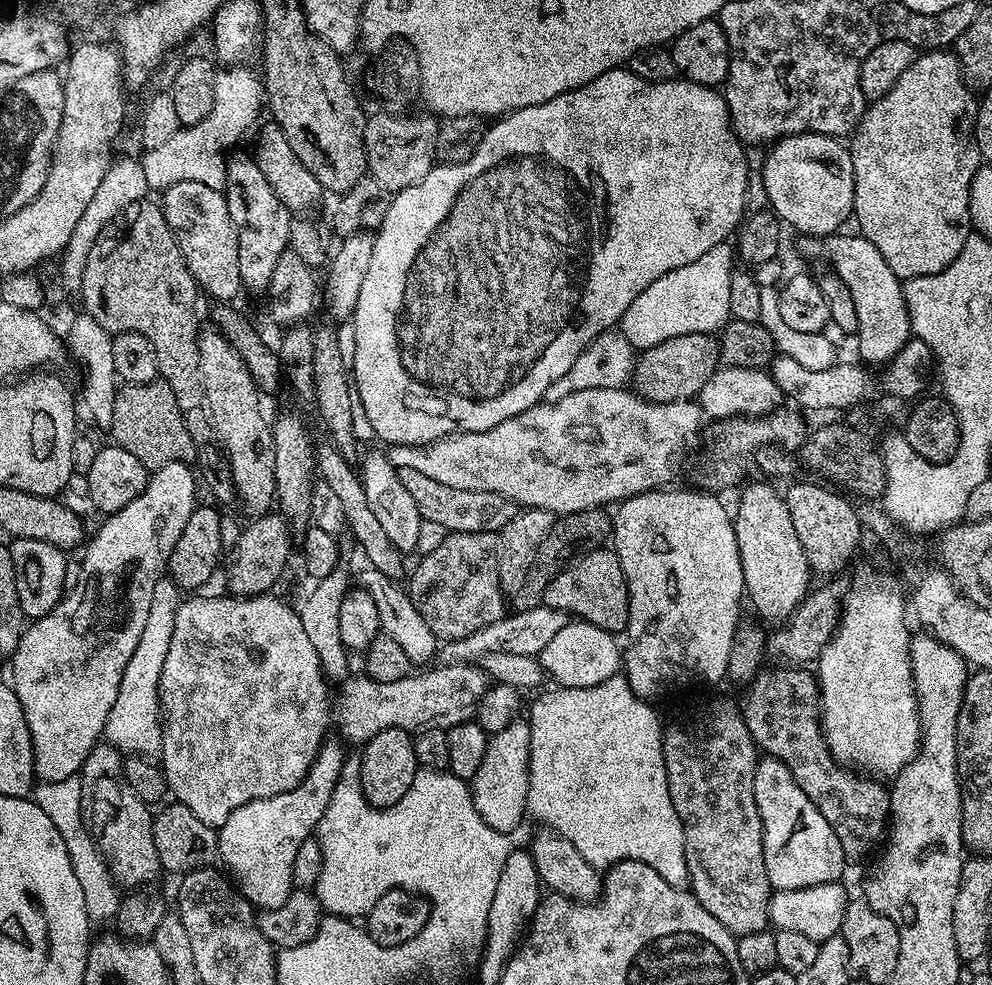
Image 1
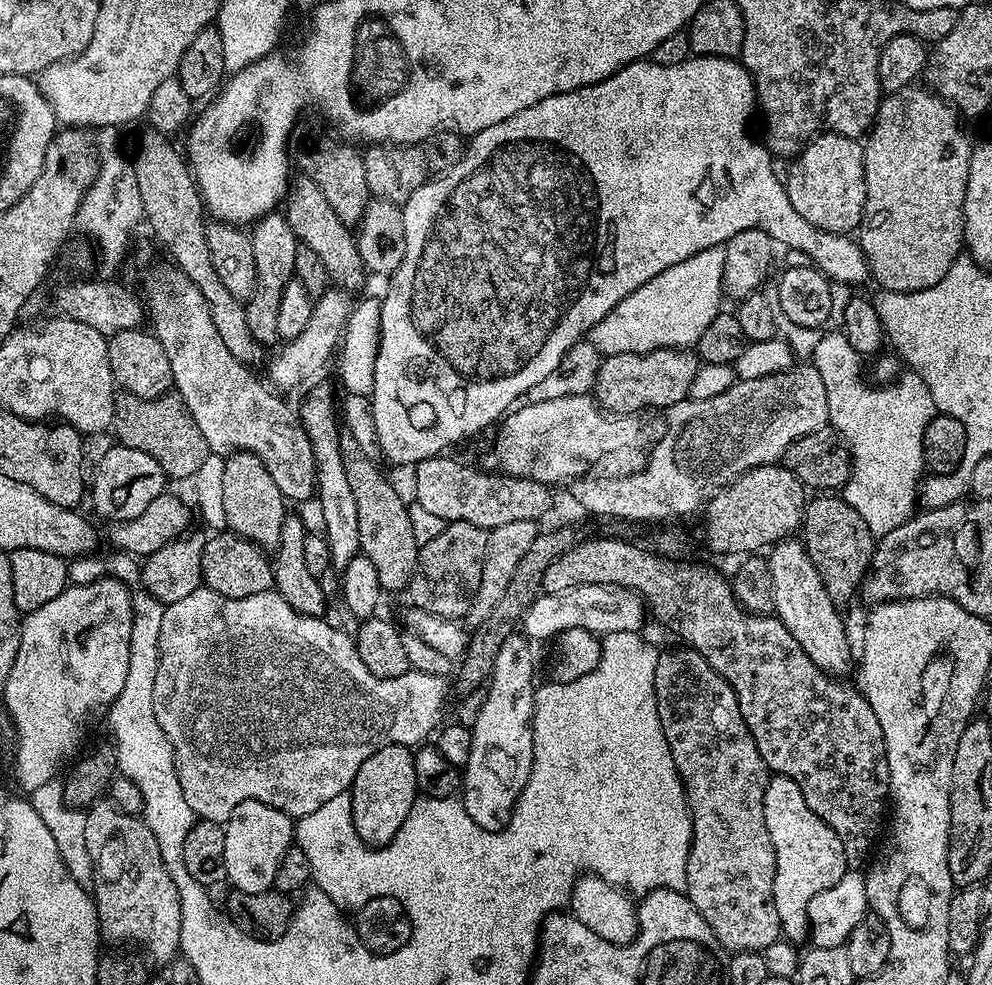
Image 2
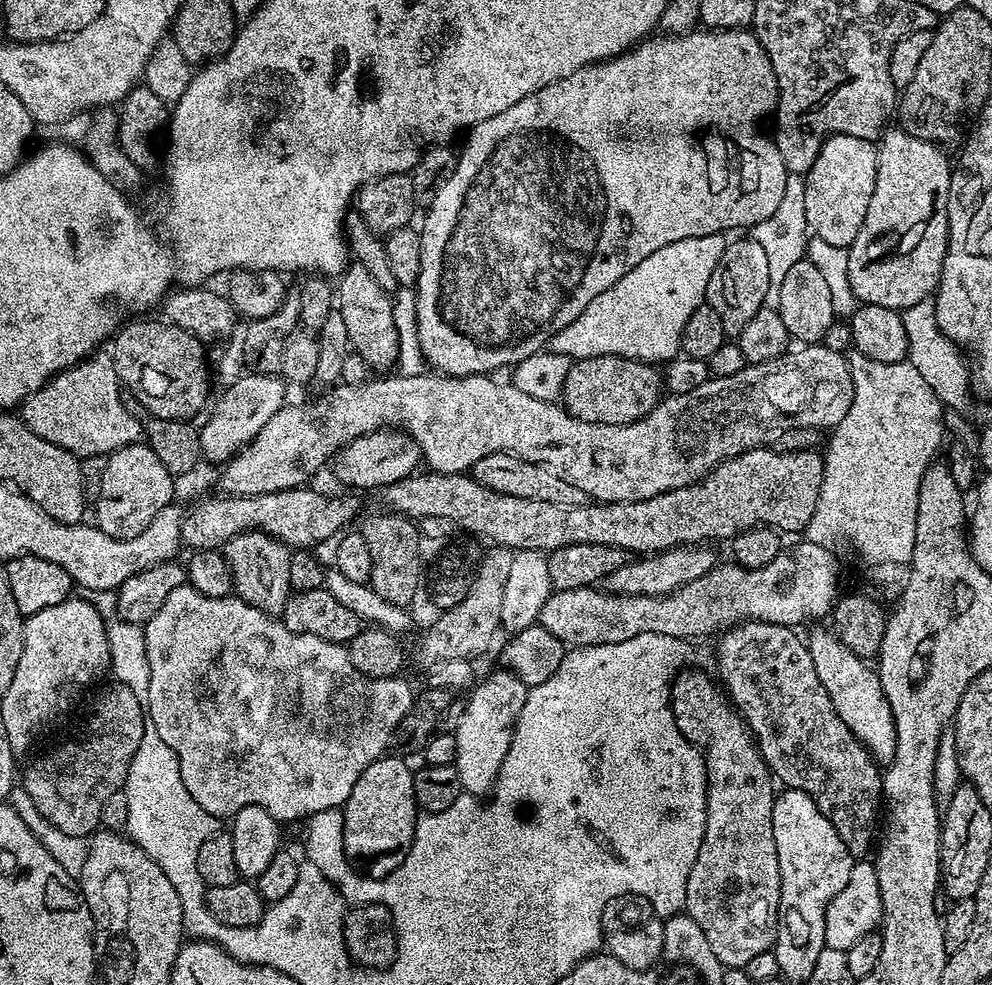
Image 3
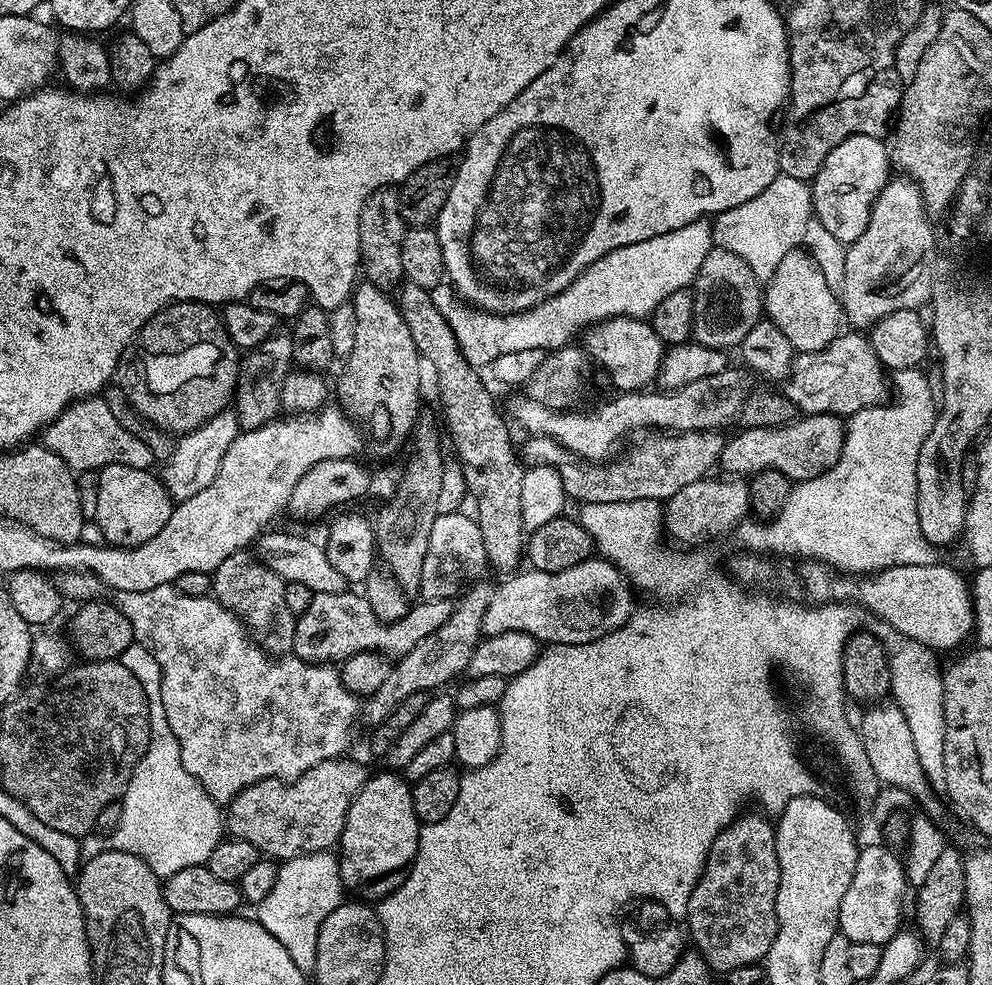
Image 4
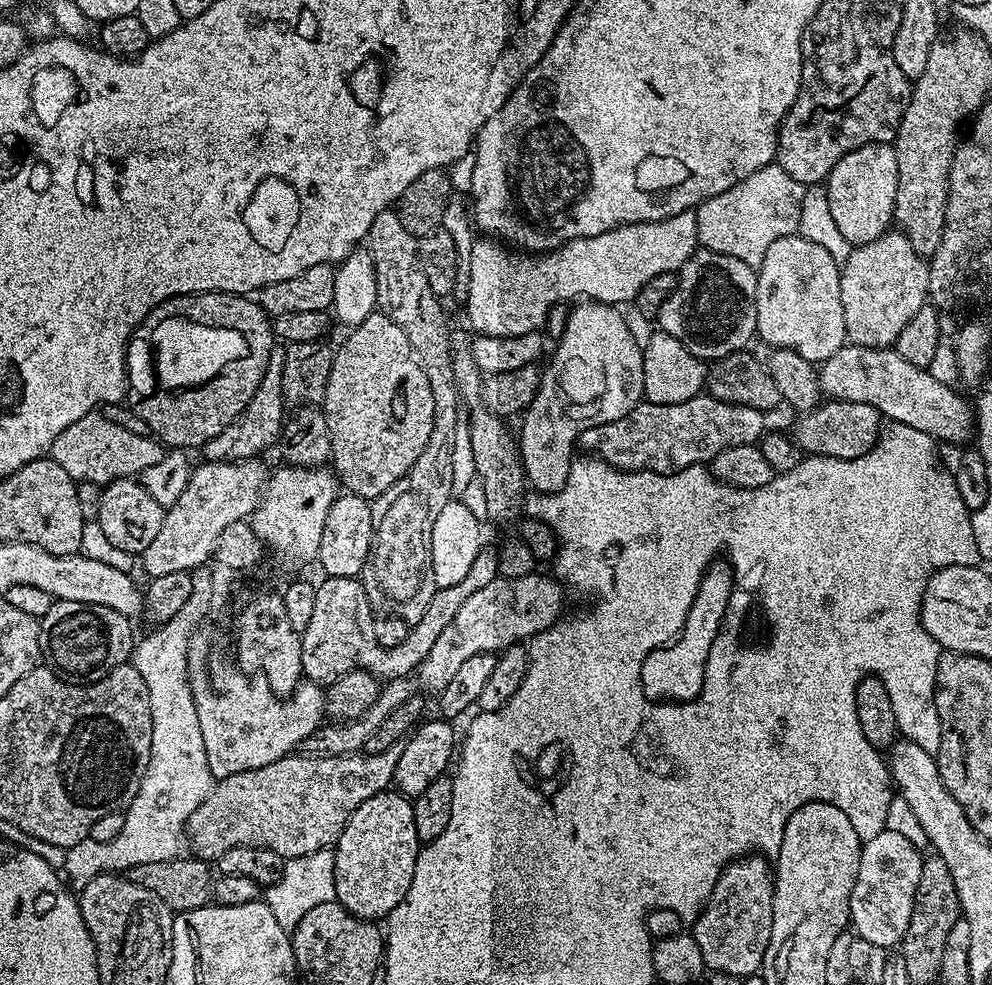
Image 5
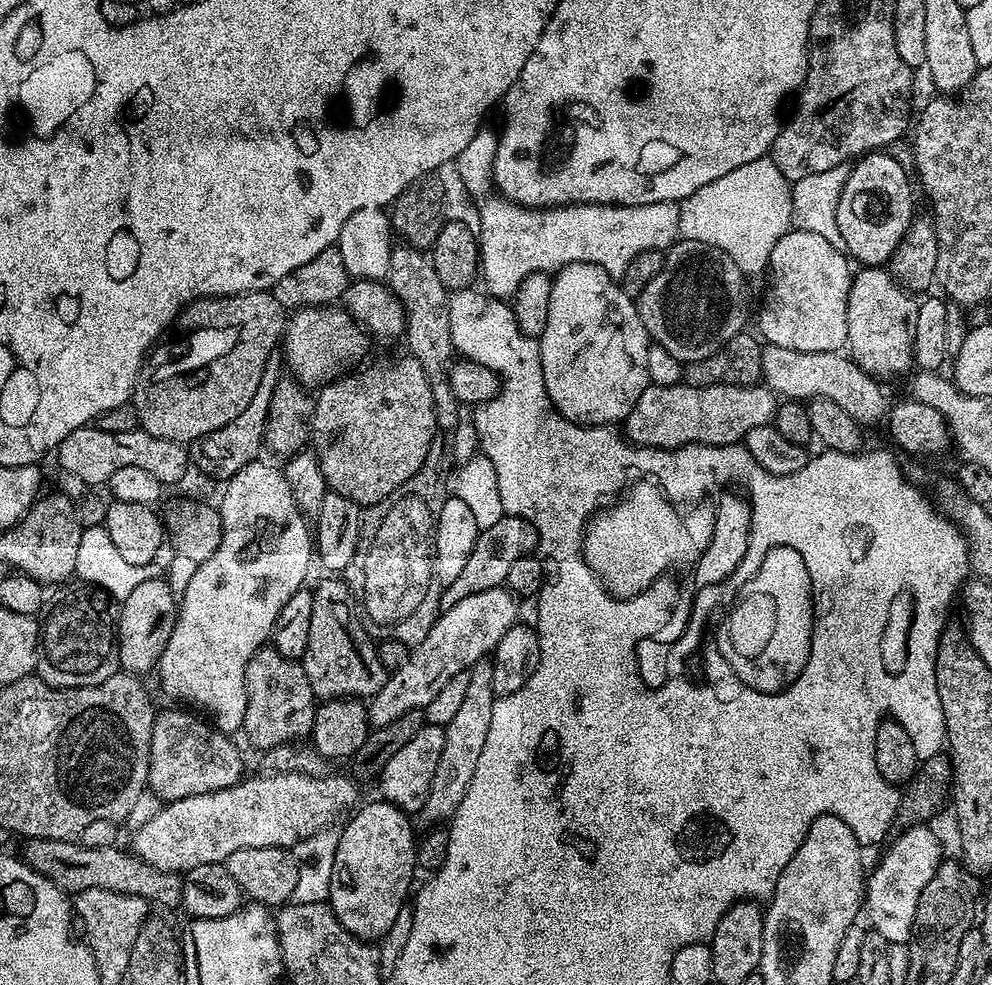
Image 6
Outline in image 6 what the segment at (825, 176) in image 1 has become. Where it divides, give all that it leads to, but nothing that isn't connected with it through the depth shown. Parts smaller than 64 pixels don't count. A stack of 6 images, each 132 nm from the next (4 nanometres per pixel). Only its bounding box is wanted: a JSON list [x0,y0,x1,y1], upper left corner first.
[836,150,912,266]

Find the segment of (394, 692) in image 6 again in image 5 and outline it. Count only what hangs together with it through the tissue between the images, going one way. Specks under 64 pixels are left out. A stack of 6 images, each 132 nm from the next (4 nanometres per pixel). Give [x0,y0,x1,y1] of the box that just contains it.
[418,574,565,694]

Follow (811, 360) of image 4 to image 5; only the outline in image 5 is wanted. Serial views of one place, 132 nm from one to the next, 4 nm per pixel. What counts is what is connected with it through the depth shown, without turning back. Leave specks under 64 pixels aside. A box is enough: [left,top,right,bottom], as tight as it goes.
[819,343,974,444]

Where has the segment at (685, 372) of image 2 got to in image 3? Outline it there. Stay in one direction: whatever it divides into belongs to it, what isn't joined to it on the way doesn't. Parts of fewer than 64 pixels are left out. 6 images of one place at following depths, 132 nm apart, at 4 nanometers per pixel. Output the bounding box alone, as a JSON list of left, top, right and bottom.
[562,356,662,424]

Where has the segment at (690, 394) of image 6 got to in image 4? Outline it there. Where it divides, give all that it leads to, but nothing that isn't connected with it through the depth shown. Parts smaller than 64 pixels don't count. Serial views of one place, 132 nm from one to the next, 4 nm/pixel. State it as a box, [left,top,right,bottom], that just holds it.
[528,431,726,505]

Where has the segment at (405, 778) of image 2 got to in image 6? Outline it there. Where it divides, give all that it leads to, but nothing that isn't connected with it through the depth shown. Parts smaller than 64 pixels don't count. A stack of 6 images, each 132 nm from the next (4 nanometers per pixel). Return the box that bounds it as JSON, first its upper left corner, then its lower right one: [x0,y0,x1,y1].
[327,800,418,942]

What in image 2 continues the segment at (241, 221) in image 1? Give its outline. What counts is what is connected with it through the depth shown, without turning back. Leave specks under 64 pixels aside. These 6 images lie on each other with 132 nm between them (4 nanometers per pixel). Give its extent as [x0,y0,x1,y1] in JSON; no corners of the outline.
[244,210,298,346]

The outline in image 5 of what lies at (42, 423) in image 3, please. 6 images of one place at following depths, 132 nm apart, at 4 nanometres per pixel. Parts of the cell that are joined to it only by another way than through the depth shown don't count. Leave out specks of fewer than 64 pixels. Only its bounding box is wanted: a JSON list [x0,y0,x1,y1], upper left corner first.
[50,410,165,486]

